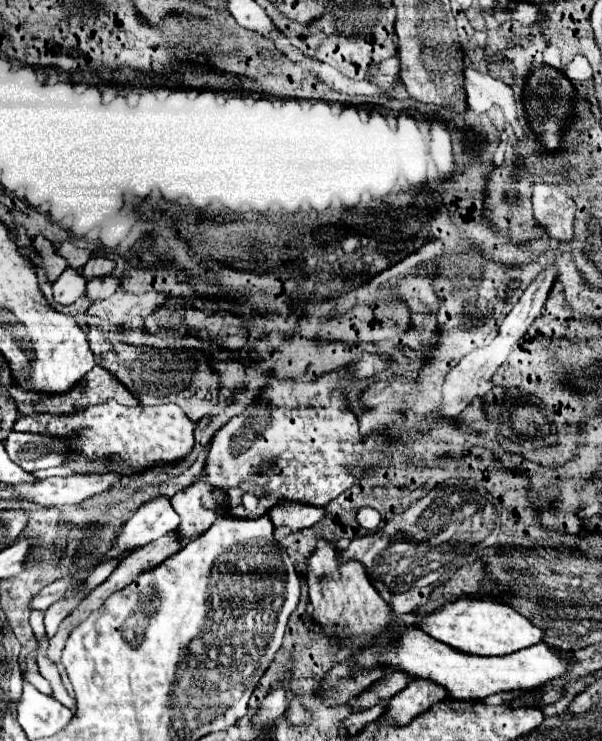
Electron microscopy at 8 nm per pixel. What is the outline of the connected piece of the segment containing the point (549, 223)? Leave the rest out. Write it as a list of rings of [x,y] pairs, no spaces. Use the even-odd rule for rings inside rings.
[[[536,184],[532,192],[532,210],[536,222],[548,232],[548,236],[558,244],[566,244],[574,236],[576,202],[564,194],[563,197],[562,194],[554,196],[550,184]]]

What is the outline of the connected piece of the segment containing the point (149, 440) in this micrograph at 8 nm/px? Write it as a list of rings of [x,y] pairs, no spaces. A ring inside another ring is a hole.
[[[106,400],[100,406],[90,406],[84,410],[78,410],[74,414],[66,414],[66,416],[52,416],[52,414],[44,414],[44,412],[34,412],[32,416],[18,416],[18,422],[14,424],[16,432],[40,432],[40,434],[54,434],[54,436],[66,436],[78,432],[80,440],[78,440],[78,448],[86,458],[94,458],[94,456],[102,456],[102,454],[118,454],[118,458],[132,468],[144,470],[148,466],[156,466],[156,464],[168,464],[168,462],[176,462],[182,460],[184,456],[190,454],[192,446],[194,446],[194,432],[196,422],[192,422],[180,406],[122,406],[116,400]]]

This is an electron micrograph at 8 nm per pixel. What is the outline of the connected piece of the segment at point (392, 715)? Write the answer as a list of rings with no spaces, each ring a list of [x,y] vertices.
[[[412,680],[402,692],[388,700],[388,712],[384,716],[386,722],[408,724],[414,716],[428,710],[432,704],[446,700],[446,690],[438,688],[432,682]]]

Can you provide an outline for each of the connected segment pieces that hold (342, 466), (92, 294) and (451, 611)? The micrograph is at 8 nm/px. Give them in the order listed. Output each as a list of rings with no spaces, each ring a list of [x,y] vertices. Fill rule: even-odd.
[[[364,352],[344,368],[328,372],[310,384],[298,386],[292,378],[284,380],[280,384],[280,400],[276,402],[254,398],[248,408],[258,408],[258,416],[244,412],[220,428],[210,446],[204,478],[172,498],[172,506],[182,518],[178,526],[180,536],[190,538],[212,526],[218,514],[216,500],[210,496],[212,488],[228,492],[228,512],[232,516],[256,518],[280,500],[316,506],[332,502],[358,482],[352,468],[360,470],[360,474],[374,474],[372,466],[358,466],[358,454],[362,454],[362,450],[386,450],[386,454],[390,454],[390,430],[382,428],[360,434],[358,416],[344,406],[344,386],[372,380],[392,364],[396,364],[396,360],[388,354]]]
[[[102,276],[102,278],[92,278],[86,288],[86,296],[90,300],[104,300],[112,296],[120,288],[120,278],[116,276]]]
[[[458,600],[448,606],[434,610],[428,616],[418,618],[418,628],[422,628],[432,638],[458,648],[466,654],[480,656],[504,656],[524,648],[530,648],[544,640],[544,630],[534,626],[526,616],[518,614],[504,602],[496,600]]]

